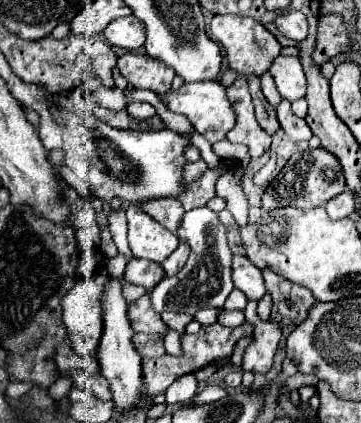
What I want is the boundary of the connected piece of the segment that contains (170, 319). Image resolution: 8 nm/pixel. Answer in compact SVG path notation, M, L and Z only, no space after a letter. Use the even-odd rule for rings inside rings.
M164 312L162 320L164 320L164 324L168 324L170 330L176 330L180 336L184 336L184 330L194 320L194 316L184 314L184 312Z

